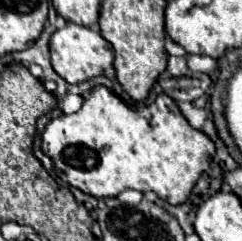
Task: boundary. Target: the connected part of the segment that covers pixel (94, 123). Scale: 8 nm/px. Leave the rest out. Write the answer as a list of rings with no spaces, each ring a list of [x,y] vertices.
[[[94,87],[78,113],[52,119],[42,135],[42,151],[54,161],[56,175],[82,193],[102,199],[116,197],[124,189],[154,191],[170,205],[188,201],[192,187],[216,155],[212,139],[190,127],[166,93],[152,105],[130,107],[106,87]]]

